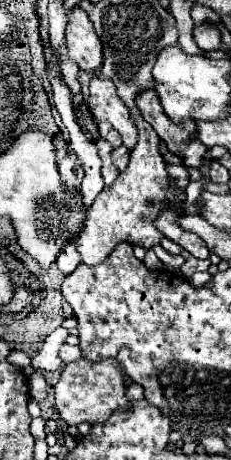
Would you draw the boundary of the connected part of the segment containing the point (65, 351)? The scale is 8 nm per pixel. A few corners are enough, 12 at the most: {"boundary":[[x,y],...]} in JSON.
{"boundary":[[78,345],[60,347],[60,357],[64,363],[82,357]]}

